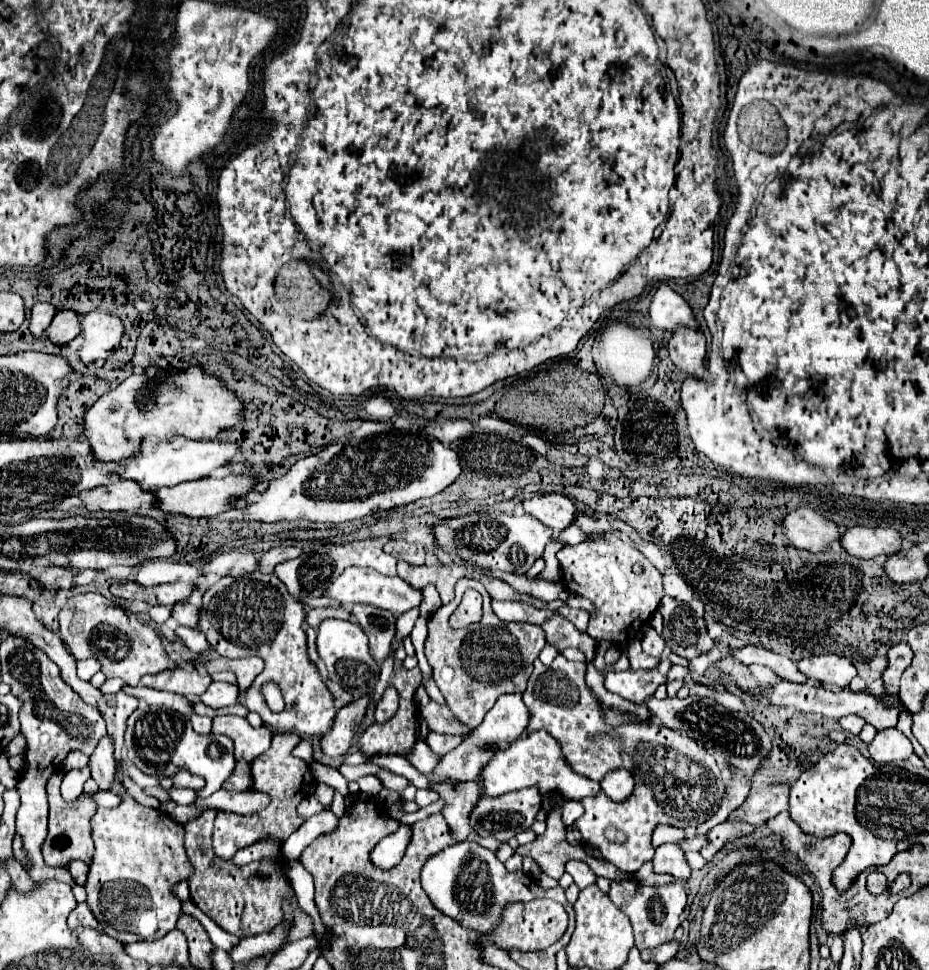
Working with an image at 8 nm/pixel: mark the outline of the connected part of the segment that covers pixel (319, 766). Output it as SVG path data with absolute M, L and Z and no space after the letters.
M313 758L310 768L318 783L325 783L331 786L332 788L338 790L343 796L346 796L349 793L348 782L337 771L337 769L328 767L315 758Z

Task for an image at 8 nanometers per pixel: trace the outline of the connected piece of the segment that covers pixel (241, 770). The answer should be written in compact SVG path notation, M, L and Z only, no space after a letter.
M241 760L241 762L237 762L233 776L229 776L225 780L223 788L225 790L243 792L243 790L251 790L251 782L253 782L253 778L251 778L251 766L245 760Z

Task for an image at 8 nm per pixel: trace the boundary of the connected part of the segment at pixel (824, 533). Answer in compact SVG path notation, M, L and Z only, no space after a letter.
M805 506L791 510L783 518L781 526L795 548L805 548L809 552L827 550L831 542L837 542L839 536L839 528L831 520Z

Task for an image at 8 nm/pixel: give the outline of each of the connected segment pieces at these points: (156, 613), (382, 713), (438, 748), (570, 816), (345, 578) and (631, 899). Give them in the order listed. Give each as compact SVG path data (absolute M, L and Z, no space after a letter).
M153 606L149 610L149 618L155 620L157 624L165 624L171 618L171 612L173 612L171 606Z
M387 686L385 694L383 694L381 700L377 702L375 720L377 720L377 722L385 722L385 720L393 718L393 712L397 712L397 690L395 690L393 686Z
M430 731L425 738L425 744L429 746L429 750L437 756L445 756L449 750L457 747L463 738L453 735L443 735Z
M569 800L569 802L565 804L565 808L563 808L563 820L565 820L567 826L571 826L581 814L583 814L583 806L581 806L581 802L577 802L577 800Z
M345 568L345 572L327 586L323 596L337 600L339 604L371 604L383 610L389 610L395 616L405 614L411 608L417 608L423 600L423 592L407 584L399 576L383 576L373 568Z
M627 880L625 884L611 884L609 898L621 912L629 916L633 926L635 946L639 950L655 948L659 944L673 940L673 934L681 924L679 916L687 906L687 892L683 882L671 882L667 886L639 886L635 880Z

